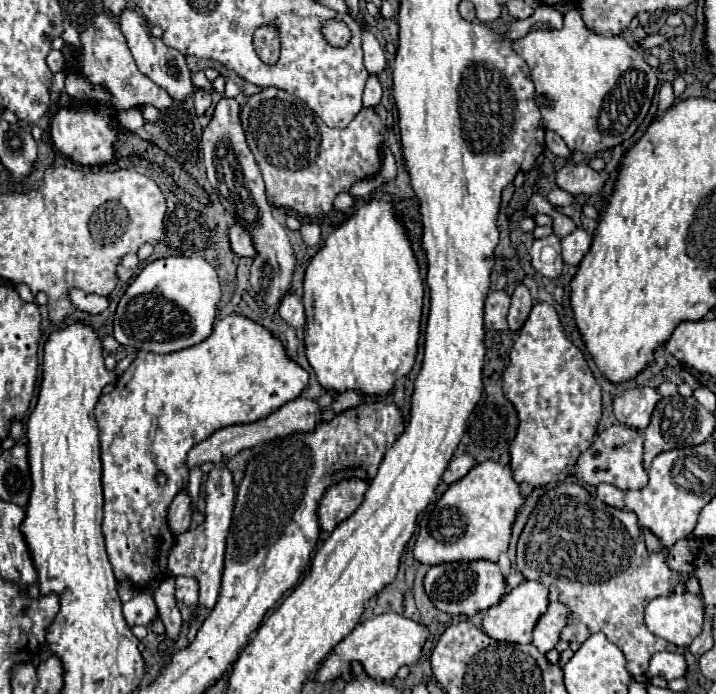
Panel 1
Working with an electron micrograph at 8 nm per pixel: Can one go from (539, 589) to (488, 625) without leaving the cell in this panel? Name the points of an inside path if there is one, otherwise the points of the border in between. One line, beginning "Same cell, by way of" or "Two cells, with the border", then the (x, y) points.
Same cell, by way of (504, 627)

